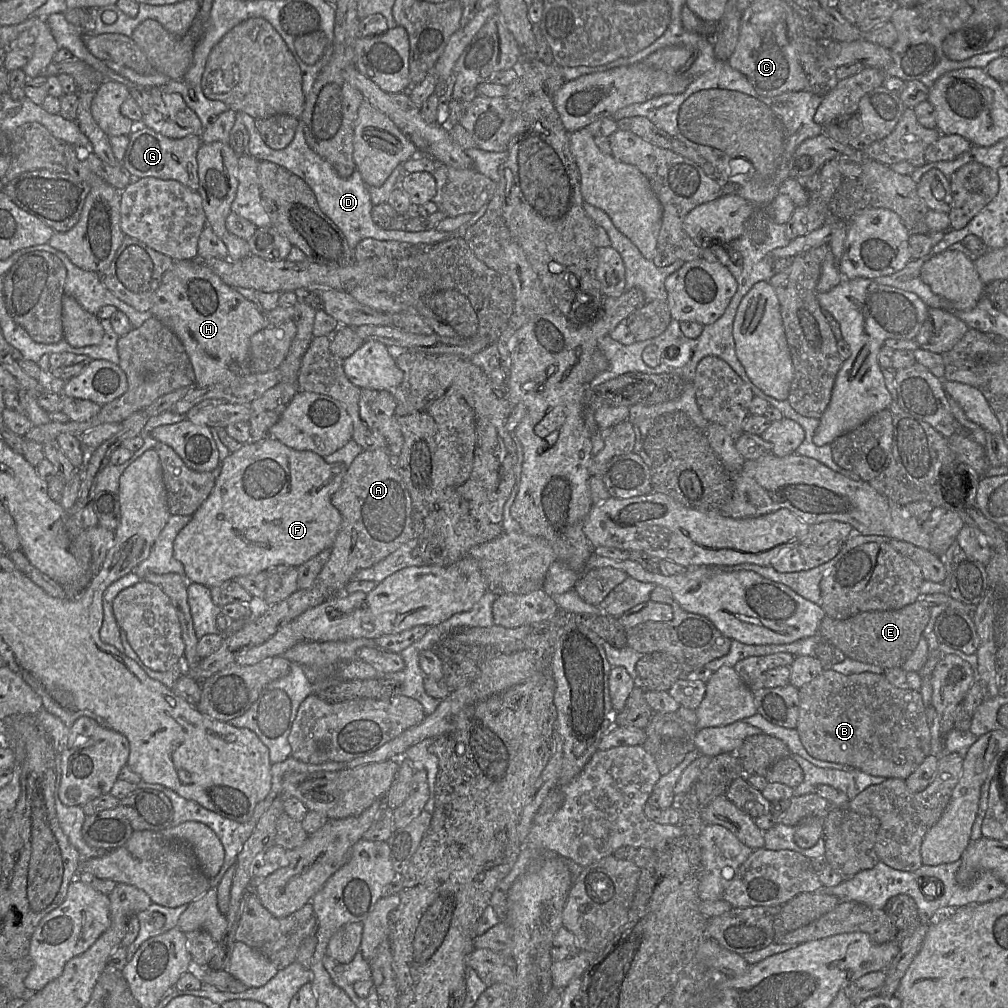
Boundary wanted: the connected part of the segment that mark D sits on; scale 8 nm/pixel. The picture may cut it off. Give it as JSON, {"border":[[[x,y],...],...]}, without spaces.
{"border":[[[237,113],[240,116],[248,132],[247,153],[257,161],[270,161],[287,168],[300,178],[302,178],[315,194],[316,200],[321,210],[341,229],[349,247],[354,250],[356,245],[367,237],[372,237],[381,241],[399,241],[407,242],[416,246],[428,246],[446,240],[455,235],[437,230],[436,228],[408,232],[404,230],[389,230],[378,226],[371,217],[373,207],[368,186],[363,181],[360,173],[355,172],[348,178],[342,178],[338,175],[332,165],[313,151],[307,144],[303,122],[298,121],[293,140],[283,149],[275,150],[270,148],[262,140],[255,127],[255,119],[246,113]]]}

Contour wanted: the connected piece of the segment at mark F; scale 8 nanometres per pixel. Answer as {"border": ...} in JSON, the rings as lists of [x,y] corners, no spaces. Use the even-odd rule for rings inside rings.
{"border":[[[269,436],[257,442],[243,444],[240,450],[231,453],[221,462],[221,473],[216,478],[215,486],[210,495],[192,515],[191,521],[178,533],[174,540],[173,555],[183,564],[187,582],[195,582],[210,588],[239,576],[254,575],[267,571],[278,565],[288,565],[297,568],[320,552],[331,549],[342,522],[340,512],[331,503],[331,497],[339,489],[347,469],[343,463],[328,464],[323,457],[314,452],[298,451],[289,448]]]}

